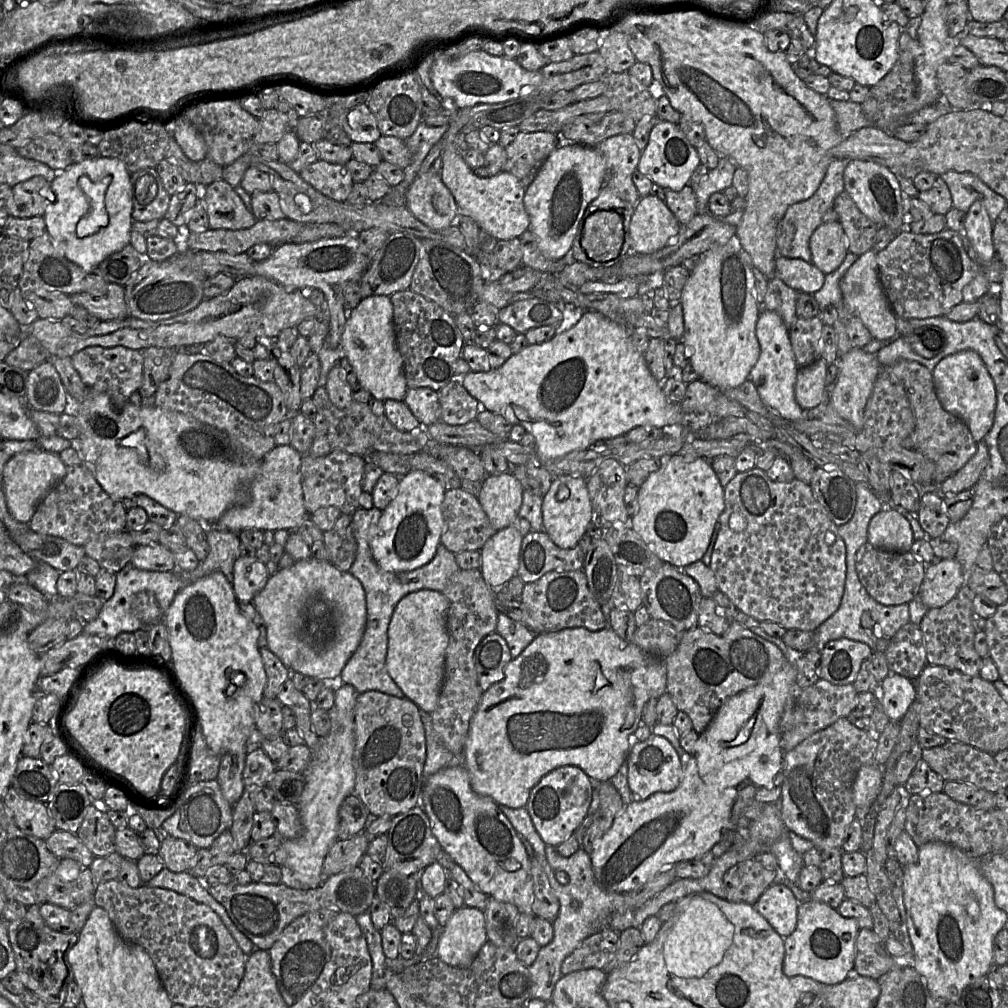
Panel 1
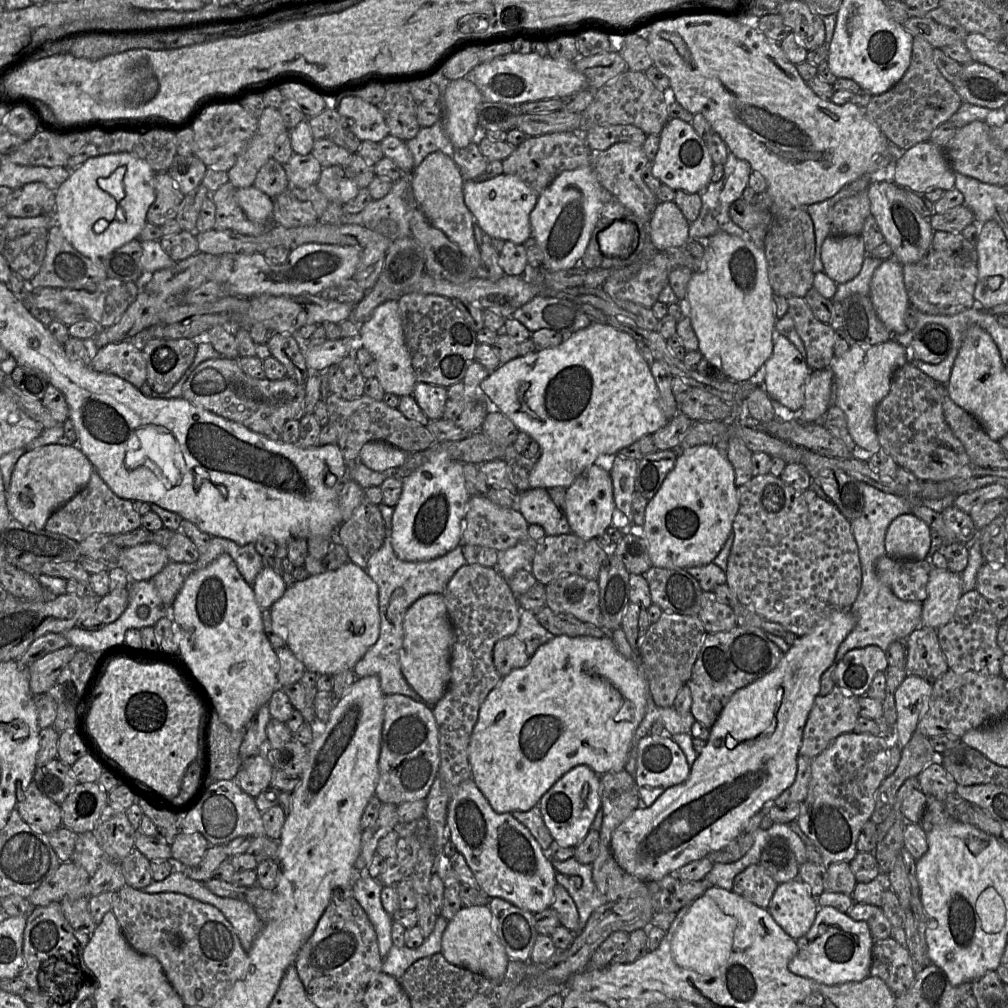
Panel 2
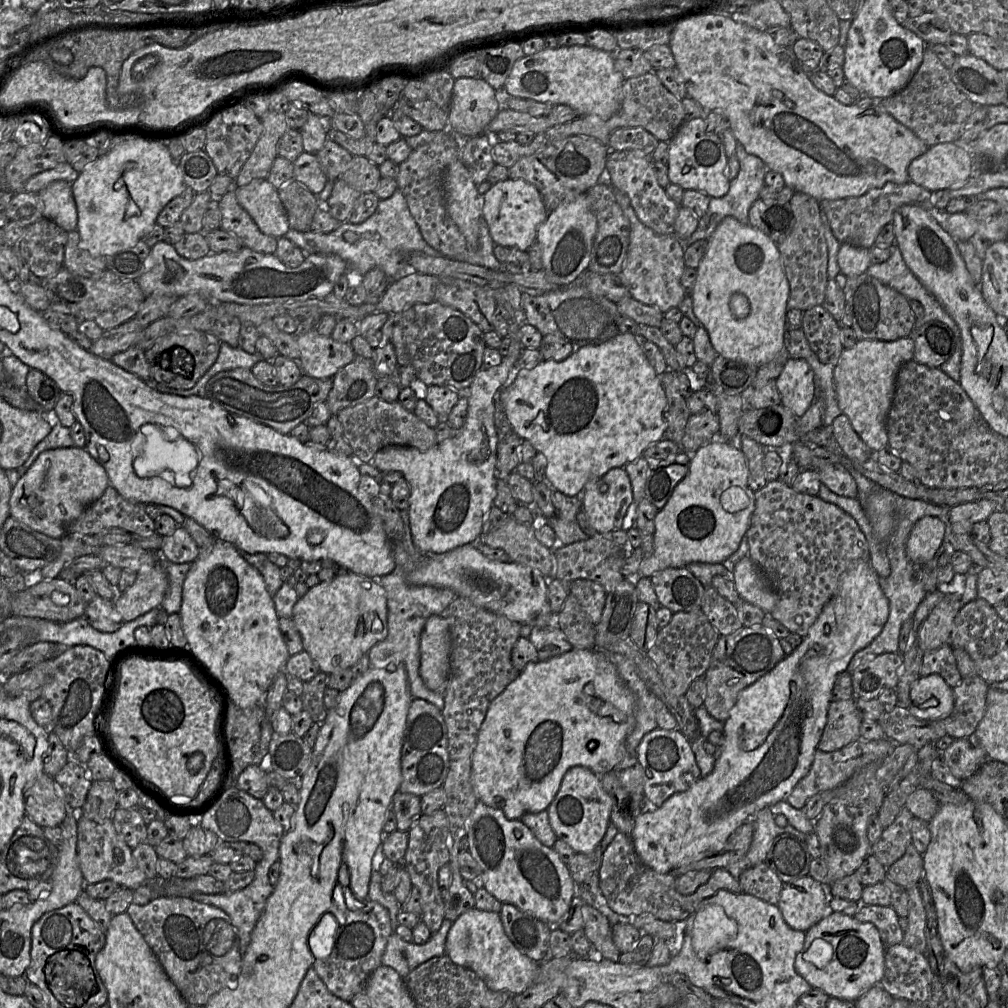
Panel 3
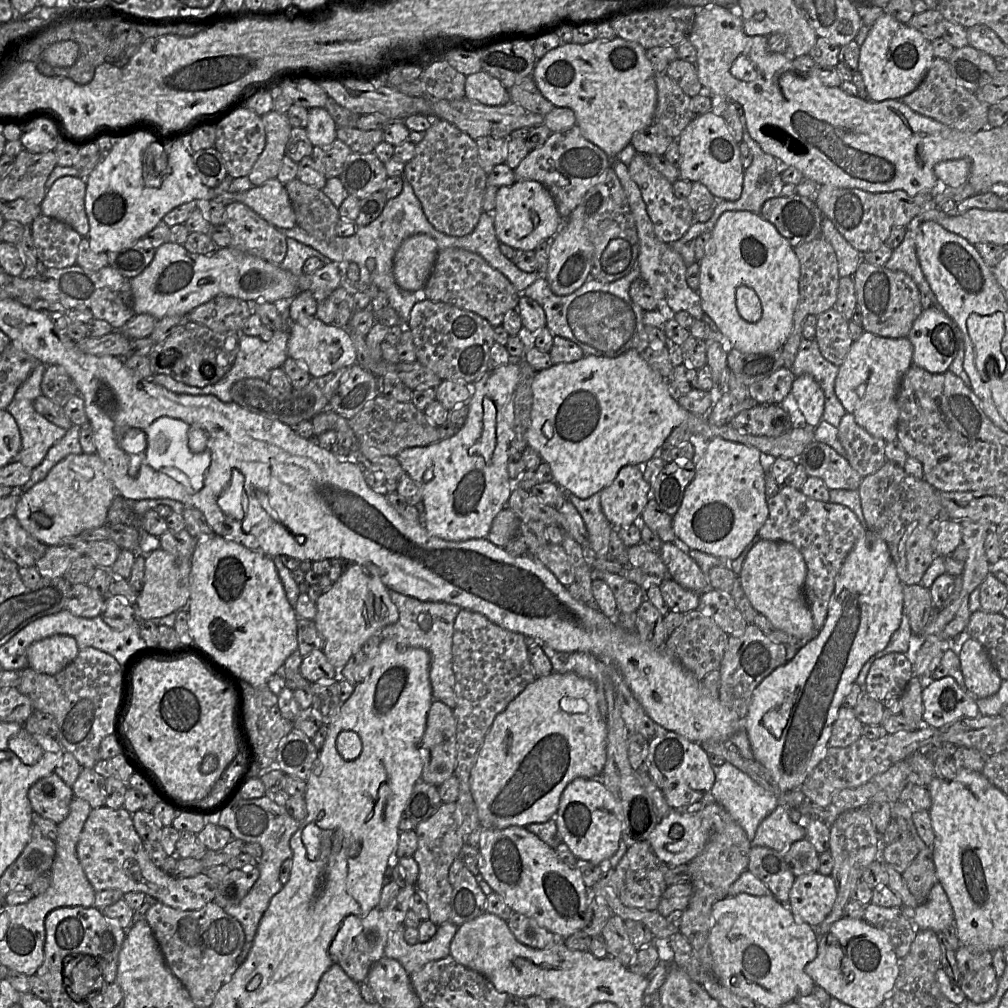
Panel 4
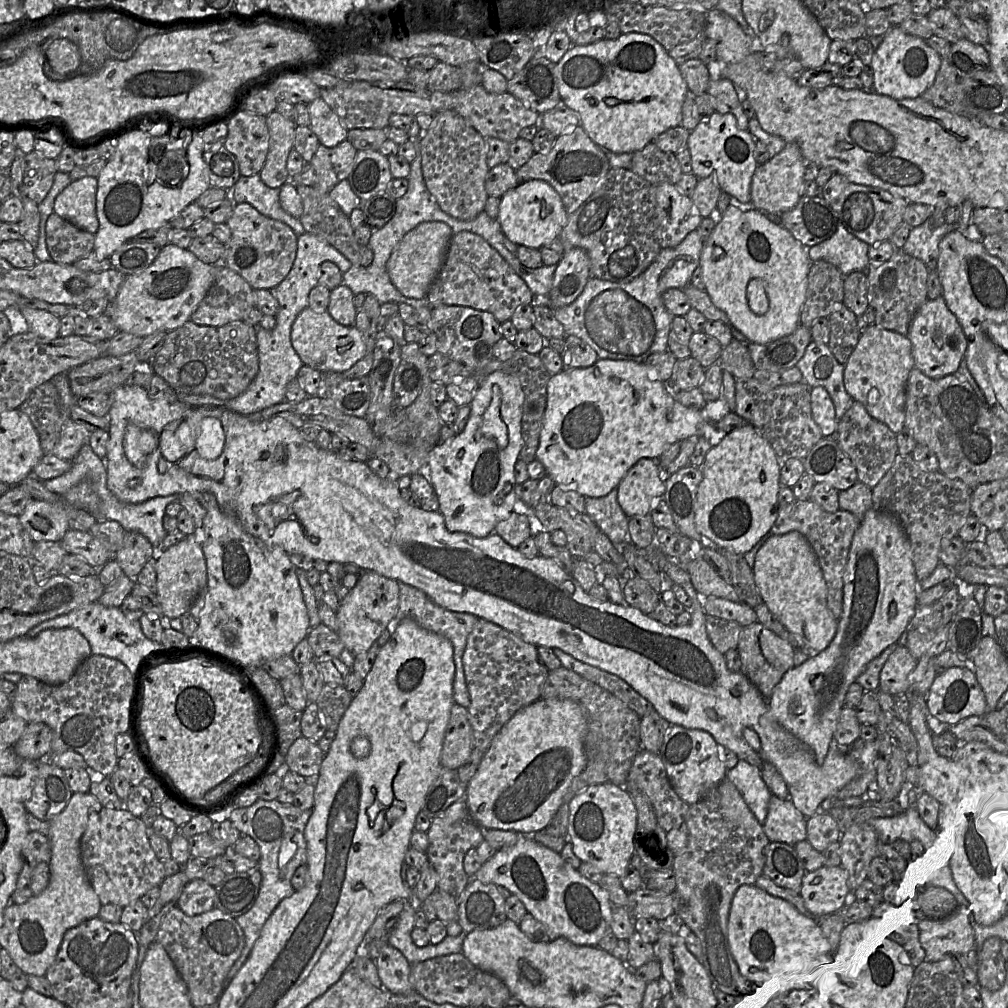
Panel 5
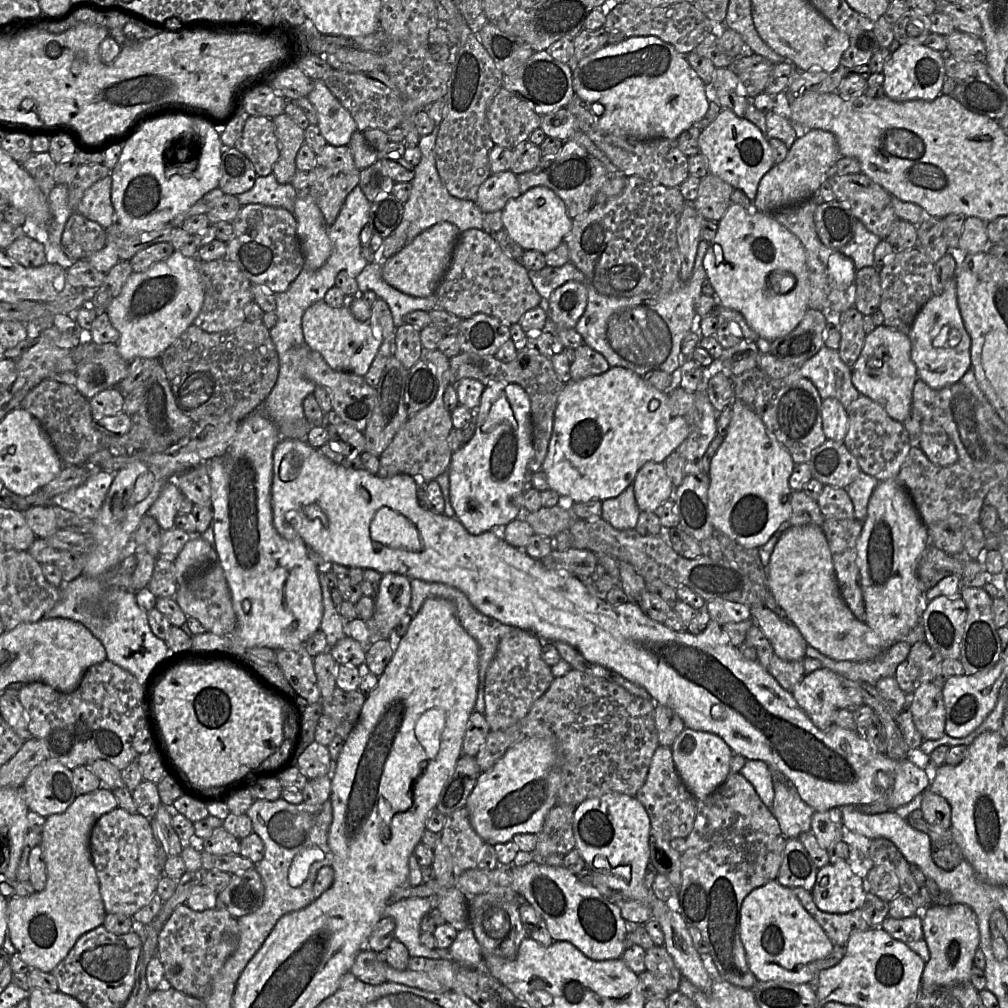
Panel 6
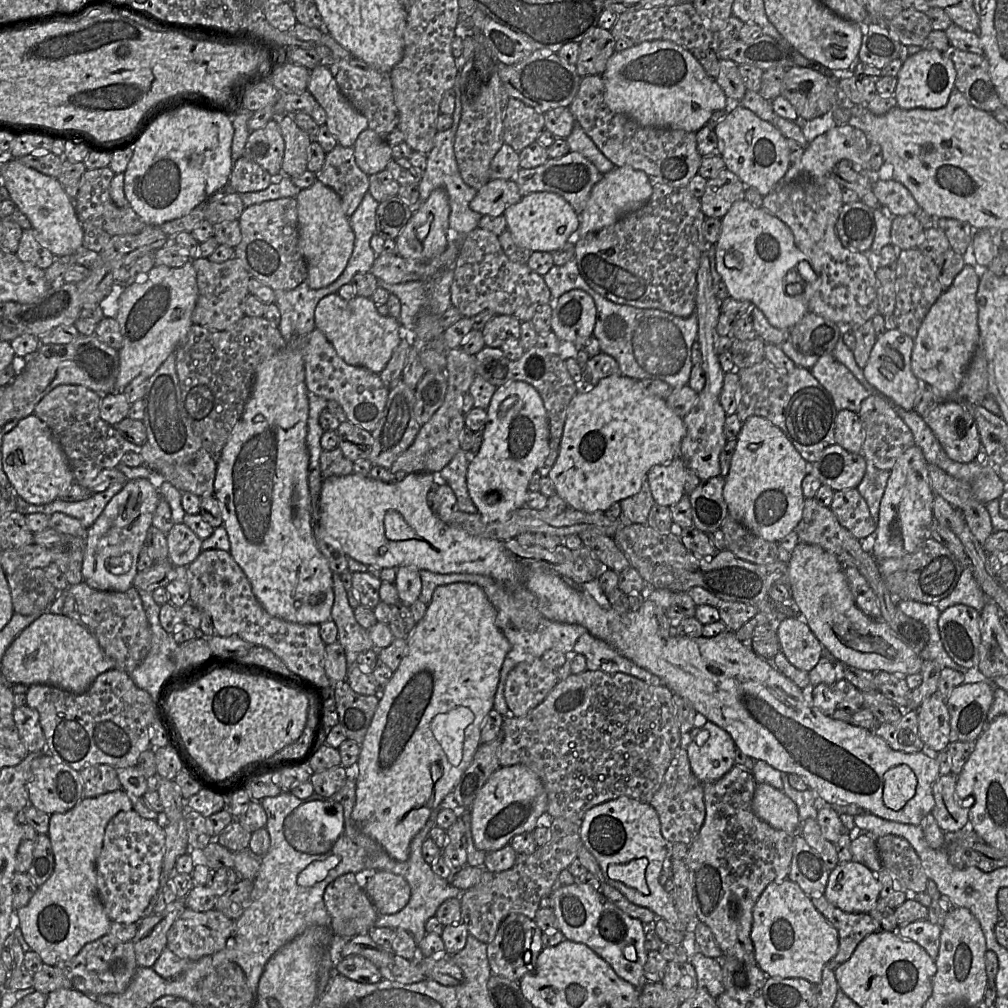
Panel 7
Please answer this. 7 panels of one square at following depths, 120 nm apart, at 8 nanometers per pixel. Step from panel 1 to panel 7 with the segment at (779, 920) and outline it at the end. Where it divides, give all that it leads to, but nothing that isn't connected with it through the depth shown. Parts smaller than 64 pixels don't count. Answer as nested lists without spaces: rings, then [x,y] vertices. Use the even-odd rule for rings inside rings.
[[[855,861],[841,862],[830,871],[823,896],[847,913],[869,913],[880,898],[876,873]]]

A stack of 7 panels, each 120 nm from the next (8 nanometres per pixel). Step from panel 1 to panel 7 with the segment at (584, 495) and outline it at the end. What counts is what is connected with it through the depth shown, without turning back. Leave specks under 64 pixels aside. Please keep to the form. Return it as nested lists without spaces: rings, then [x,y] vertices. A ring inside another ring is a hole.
[[[675,458],[669,464],[655,465],[648,471],[647,481],[655,504],[669,507],[682,499],[686,469],[685,461]]]

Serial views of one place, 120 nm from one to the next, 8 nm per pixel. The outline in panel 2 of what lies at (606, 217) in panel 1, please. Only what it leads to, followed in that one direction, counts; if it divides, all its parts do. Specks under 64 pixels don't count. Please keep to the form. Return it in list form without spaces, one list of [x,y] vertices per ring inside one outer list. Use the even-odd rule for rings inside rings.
[[[616,220],[597,236],[600,250],[608,257],[629,256],[635,225],[629,220]]]

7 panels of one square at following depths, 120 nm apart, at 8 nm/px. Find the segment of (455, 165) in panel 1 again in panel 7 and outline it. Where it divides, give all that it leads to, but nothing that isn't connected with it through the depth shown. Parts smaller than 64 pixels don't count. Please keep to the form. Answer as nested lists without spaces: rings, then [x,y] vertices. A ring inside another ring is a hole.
[[[551,192],[530,193],[509,206],[503,215],[514,243],[531,252],[553,252],[562,248],[580,226],[580,215],[562,196]]]

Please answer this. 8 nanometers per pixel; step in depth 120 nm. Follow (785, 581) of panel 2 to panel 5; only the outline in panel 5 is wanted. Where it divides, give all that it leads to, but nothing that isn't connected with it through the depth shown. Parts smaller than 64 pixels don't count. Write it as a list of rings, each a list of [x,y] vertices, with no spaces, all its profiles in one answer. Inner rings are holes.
[[[797,499],[790,504],[779,504],[777,519],[770,530],[773,535],[798,531],[806,537],[817,556],[827,585],[827,606],[836,618],[842,612],[843,574],[853,536],[859,525],[859,520],[851,512],[842,509],[827,512],[811,499]]]

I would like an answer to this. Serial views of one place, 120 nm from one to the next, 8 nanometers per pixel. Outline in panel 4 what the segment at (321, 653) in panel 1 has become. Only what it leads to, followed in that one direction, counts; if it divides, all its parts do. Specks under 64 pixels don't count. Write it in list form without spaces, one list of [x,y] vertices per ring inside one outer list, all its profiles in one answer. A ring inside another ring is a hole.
[[[357,564],[349,565],[330,589],[321,594],[316,607],[313,622],[324,641],[322,652],[337,670],[361,649],[368,638],[379,634],[398,619],[398,610],[391,600],[390,591],[376,575],[375,569]]]

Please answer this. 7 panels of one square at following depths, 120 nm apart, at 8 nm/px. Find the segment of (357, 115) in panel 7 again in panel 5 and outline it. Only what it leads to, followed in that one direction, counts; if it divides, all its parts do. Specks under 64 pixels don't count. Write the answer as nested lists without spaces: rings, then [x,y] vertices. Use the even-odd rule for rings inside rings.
[[[321,97],[309,103],[308,106],[309,127],[318,137],[320,144],[333,148],[347,139],[348,129]]]

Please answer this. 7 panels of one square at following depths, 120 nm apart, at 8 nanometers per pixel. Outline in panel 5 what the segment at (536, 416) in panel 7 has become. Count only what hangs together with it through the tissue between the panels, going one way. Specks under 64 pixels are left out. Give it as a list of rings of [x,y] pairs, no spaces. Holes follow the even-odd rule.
[[[495,371],[480,380],[469,404],[470,413],[464,430],[451,439],[439,442],[429,453],[429,482],[437,496],[439,508],[450,532],[463,532],[477,538],[488,536],[495,525],[509,517],[516,500],[514,466],[522,448],[521,418],[524,395],[518,378]]]

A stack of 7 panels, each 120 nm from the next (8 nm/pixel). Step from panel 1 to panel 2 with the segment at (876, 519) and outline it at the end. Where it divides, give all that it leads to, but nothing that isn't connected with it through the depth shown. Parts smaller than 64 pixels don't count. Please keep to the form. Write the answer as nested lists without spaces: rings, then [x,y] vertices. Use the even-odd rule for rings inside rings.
[[[913,514],[897,516],[885,535],[885,549],[897,559],[926,560],[931,548],[931,529]]]

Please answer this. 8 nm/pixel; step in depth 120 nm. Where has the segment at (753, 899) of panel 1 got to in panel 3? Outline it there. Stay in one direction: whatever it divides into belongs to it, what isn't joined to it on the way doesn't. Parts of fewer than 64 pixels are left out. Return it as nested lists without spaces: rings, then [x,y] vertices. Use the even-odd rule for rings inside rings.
[[[765,862],[745,870],[738,880],[743,893],[773,905],[778,903],[784,886],[784,883]]]

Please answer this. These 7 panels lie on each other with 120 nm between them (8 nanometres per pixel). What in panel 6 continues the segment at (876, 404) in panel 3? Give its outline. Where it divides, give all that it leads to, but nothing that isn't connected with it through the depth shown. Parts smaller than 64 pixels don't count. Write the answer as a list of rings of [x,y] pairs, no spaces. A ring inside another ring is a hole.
[[[885,325],[876,326],[866,335],[863,349],[851,368],[852,383],[859,393],[880,404],[892,419],[901,423],[911,413],[913,388],[918,378],[911,359],[911,340]]]

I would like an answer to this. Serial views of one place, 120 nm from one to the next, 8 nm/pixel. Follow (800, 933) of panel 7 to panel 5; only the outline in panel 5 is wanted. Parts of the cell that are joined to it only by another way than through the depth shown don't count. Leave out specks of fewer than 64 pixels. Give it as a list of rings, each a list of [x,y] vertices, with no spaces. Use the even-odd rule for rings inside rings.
[[[755,885],[740,886],[733,896],[728,941],[741,975],[763,995],[786,995],[815,986],[815,971],[829,961],[829,945],[817,921]]]

